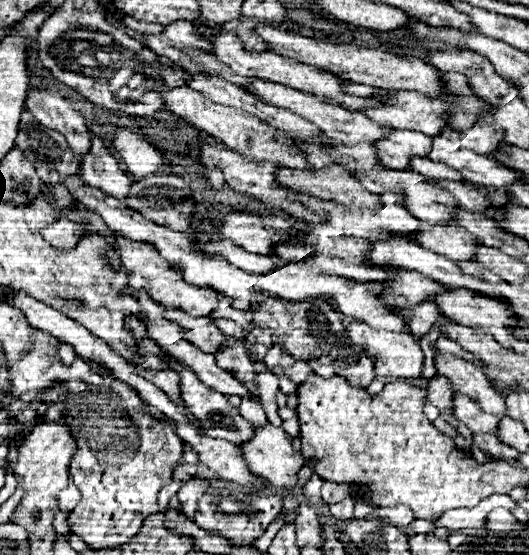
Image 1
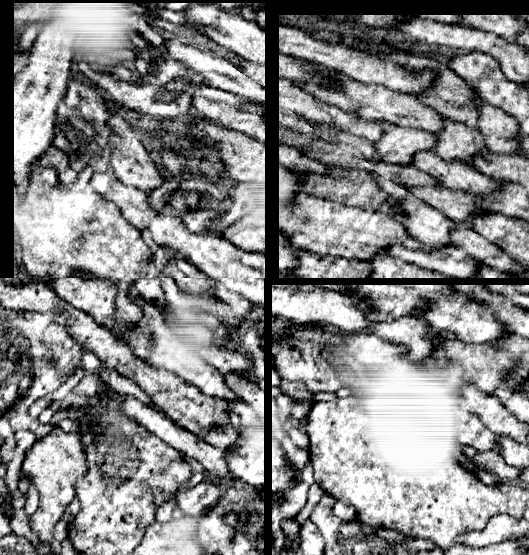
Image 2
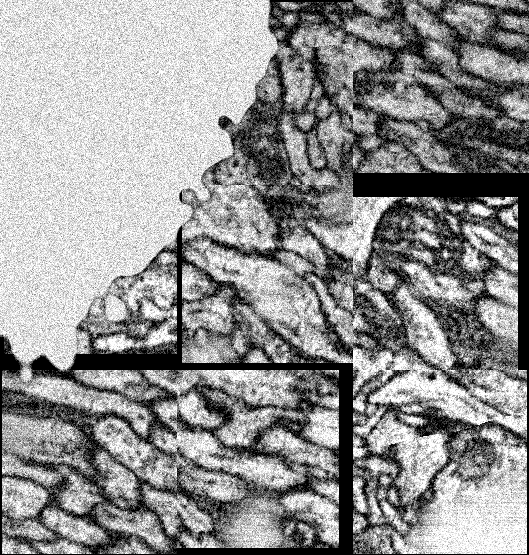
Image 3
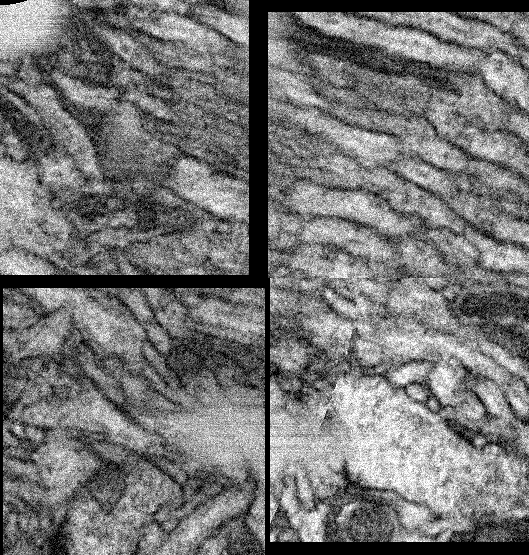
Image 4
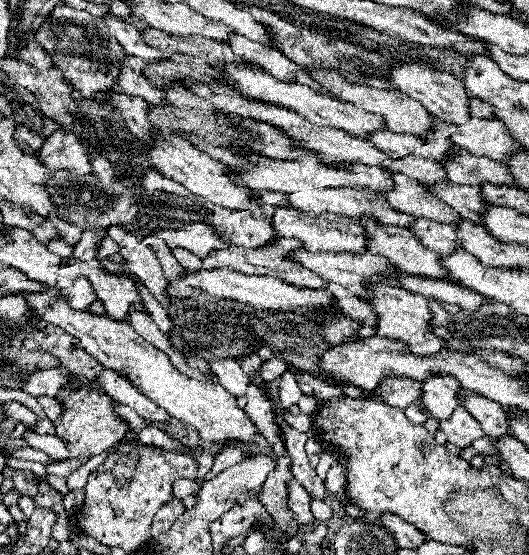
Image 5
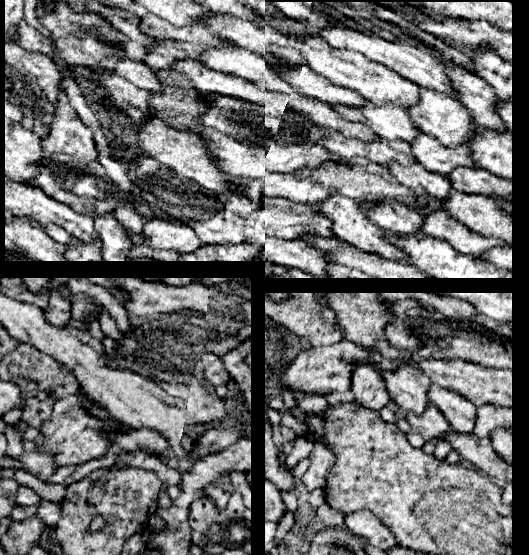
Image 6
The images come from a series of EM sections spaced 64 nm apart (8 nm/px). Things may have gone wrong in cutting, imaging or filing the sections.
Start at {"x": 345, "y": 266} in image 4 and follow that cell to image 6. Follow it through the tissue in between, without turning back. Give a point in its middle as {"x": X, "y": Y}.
{"x": 282, "y": 218}

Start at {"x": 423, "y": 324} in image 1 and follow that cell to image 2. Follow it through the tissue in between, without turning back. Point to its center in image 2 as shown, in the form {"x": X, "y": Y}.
{"x": 413, "y": 334}

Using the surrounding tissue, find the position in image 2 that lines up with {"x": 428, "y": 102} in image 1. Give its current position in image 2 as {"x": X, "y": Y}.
{"x": 440, "y": 104}

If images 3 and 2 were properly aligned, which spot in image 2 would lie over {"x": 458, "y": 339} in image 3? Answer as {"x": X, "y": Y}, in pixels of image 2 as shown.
{"x": 157, "y": 151}

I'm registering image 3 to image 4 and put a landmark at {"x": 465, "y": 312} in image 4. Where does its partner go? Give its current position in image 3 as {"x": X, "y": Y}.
{"x": 439, "y": 142}

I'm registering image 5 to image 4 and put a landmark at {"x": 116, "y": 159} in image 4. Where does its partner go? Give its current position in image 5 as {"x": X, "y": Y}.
{"x": 127, "y": 153}

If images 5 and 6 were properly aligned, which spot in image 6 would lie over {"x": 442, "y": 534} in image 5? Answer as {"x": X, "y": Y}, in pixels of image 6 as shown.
{"x": 417, "y": 538}

